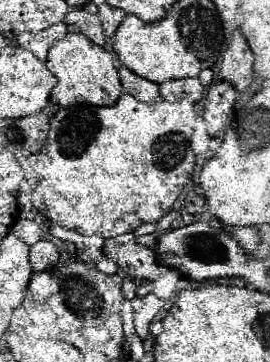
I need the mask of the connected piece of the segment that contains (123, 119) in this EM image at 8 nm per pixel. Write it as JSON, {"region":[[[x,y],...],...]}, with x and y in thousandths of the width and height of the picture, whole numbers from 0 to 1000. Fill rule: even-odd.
{"region":[[[456,257],[419,290],[344,290],[344,285],[315,285],[315,290],[263,290],[263,296],[226,296],[211,307],[211,318],[189,329],[189,356],[181,356],[181,384],[174,384],[174,412],[159,423],[137,428],[144,445],[144,517],[159,528],[167,544],[167,566],[174,566],[174,599],[189,610],[204,610],[211,622],[241,627],[241,633],[270,633],[285,644],[307,649],[367,649],[374,660],[411,660],[433,649],[456,649],[470,638],[500,638],[522,616],[537,610],[589,610],[648,561],[663,522],[693,506],[700,483],[715,478],[722,461],[722,428],[707,423],[707,373],[715,373],[715,345],[730,340],[737,318],[730,318],[730,290],[715,279],[700,279],[693,268],[670,268],[656,279],[559,279],[559,285],[530,285],[507,279],[500,268],[485,268],[478,257]]]}

